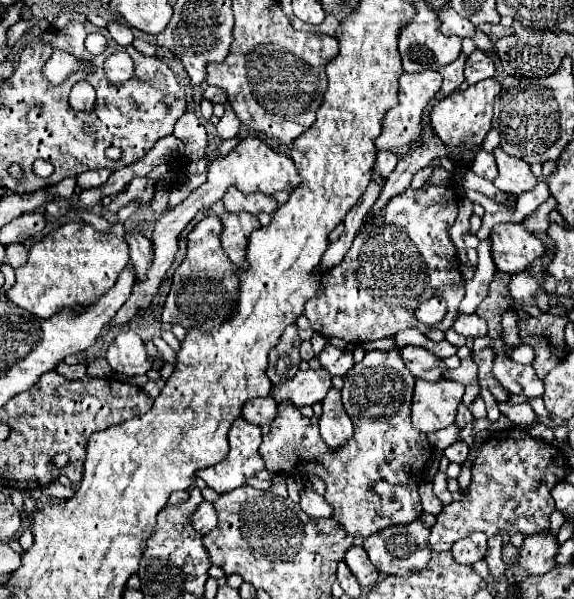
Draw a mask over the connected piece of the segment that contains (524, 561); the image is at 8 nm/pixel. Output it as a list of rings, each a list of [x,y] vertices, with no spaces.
[[[540,533],[534,537],[526,537],[518,551],[518,565],[512,563],[506,569],[508,583],[520,583],[532,575],[548,573],[556,561],[554,555],[558,551],[558,541],[552,533]]]

